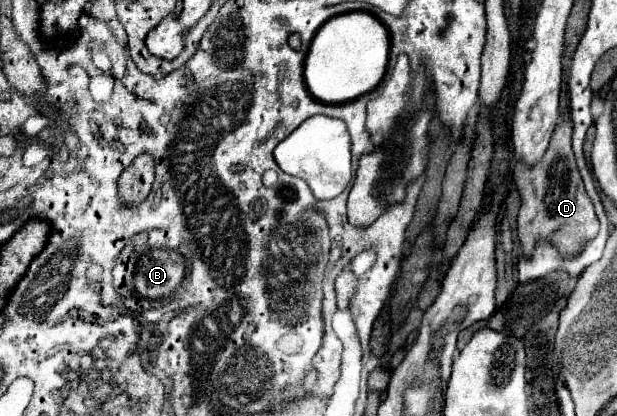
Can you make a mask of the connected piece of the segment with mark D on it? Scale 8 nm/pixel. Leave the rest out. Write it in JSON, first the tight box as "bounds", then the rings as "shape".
{"bounds":[513,115,599,259],"shape":[[[567,115],[557,125],[541,163],[537,163],[535,167],[521,167],[521,163],[517,163],[513,171],[513,181],[521,197],[521,207],[517,215],[517,235],[525,257],[535,251],[539,239],[547,239],[563,259],[579,255],[585,243],[595,239],[599,223],[593,211],[593,203],[589,195],[585,195],[581,175],[575,165],[571,149],[571,119]]]}

